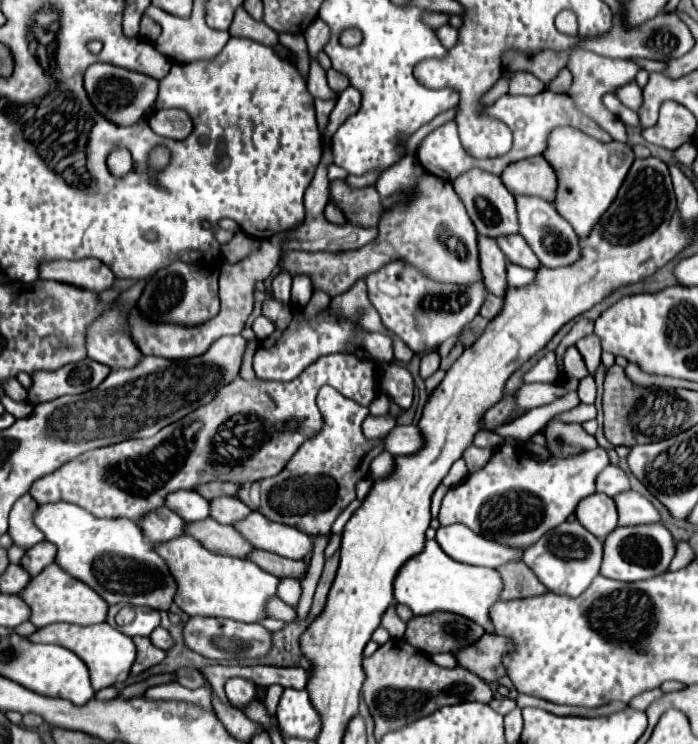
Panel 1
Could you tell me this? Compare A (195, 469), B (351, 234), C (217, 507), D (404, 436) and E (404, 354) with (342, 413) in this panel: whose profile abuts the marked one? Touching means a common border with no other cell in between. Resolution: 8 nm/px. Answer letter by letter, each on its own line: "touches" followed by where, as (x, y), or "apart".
A: touches (311, 435)
B: apart
C: touches (245, 503)
D: touches (385, 443)
E: apart

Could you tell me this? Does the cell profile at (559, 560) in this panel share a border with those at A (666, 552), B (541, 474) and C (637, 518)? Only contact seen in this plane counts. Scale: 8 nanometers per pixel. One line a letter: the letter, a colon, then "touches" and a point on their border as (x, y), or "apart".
A: touches (602, 556)
B: touches (546, 532)
C: apart

